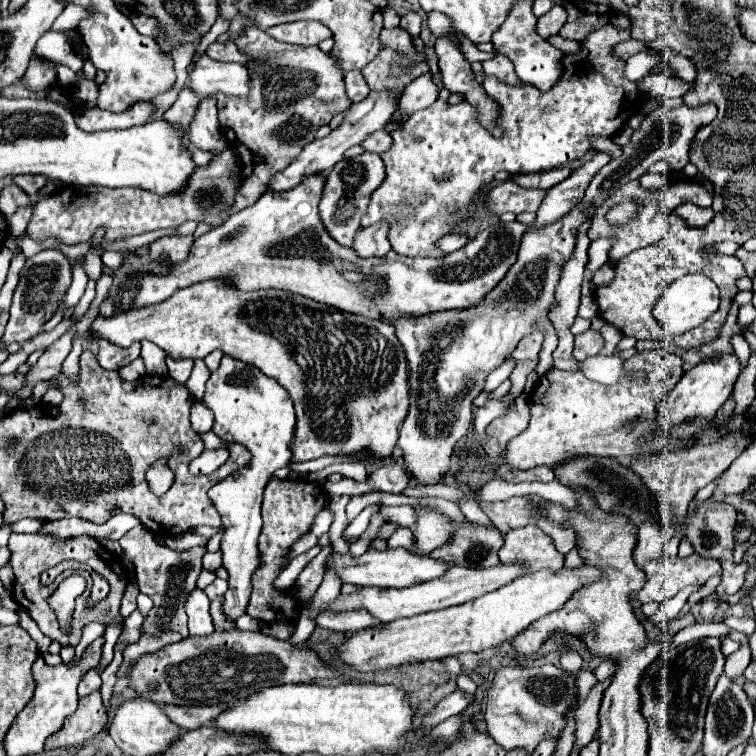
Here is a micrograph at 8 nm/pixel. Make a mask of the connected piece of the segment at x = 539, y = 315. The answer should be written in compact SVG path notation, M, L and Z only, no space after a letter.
M575 206L563 220L535 232L525 232L517 262L479 304L465 310L431 312L431 316L417 318L401 316L393 320L395 334L407 356L411 384L409 414L401 424L397 444L417 484L439 484L443 476L449 474L455 444L471 428L473 400L483 392L485 378L515 350L527 332L541 330L545 335L544 351L540 351L536 368L538 375L543 376L552 368L557 336L547 320L547 312L553 304L561 268L575 248L575 232L581 224L583 210Z

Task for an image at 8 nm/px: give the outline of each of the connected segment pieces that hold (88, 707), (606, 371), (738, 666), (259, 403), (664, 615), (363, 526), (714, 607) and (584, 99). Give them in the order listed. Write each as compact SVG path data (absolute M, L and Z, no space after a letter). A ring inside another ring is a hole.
M93 692L79 700L77 712L65 720L63 730L53 734L47 744L49 750L55 748L77 748L77 746L51 746L51 744L79 744L83 746L91 738L95 738L107 726L107 712L101 702L101 694Z
M593 356L591 360L579 362L579 370L583 376L589 376L591 380L603 382L603 384L615 384L623 370L623 360L619 356Z
M731 630L728 637L732 637L735 641L741 643L741 648L731 654L726 661L723 673L731 679L741 680L744 670L751 662L751 649L748 637L736 630Z
M223 356L217 372L211 372L207 380L207 390L203 404L215 414L213 432L223 442L239 442L251 452L251 464L237 472L237 476L227 476L223 482L215 484L209 490L209 498L213 500L217 512L221 514L225 536L221 542L223 566L229 572L229 590L223 594L221 612L227 620L237 620L245 614L249 596L251 596L251 574L259 566L259 518L261 518L261 496L267 480L277 468L285 468L291 464L291 442L295 440L295 410L287 390L259 368L235 360L231 356Z
M687 586L679 591L673 598L664 601L660 604L658 611L652 616L648 617L648 620L654 624L667 622L669 623L679 614L683 606L686 604L689 596L698 591L701 586Z
M377 505L369 506L365 510L353 520L347 529L343 532L342 538L346 541L346 539L351 537L360 536L369 526L371 517L377 512Z
M709 596L701 602L701 616L705 620L713 620L719 614L719 602L715 600L715 596Z
M603 26L603 28L599 28L599 30L593 30L593 32L587 36L587 40L581 44L581 52L579 52L579 54L569 54L569 56L563 58L563 76L561 76L561 78L557 80L557 84L555 84L549 92L545 92L545 94L539 92L535 86L507 86L507 84L499 82L497 78L485 78L483 88L487 90L487 94L489 94L489 96L499 104L499 108L501 108L501 110L499 110L499 124L505 128L505 136L503 136L503 138L491 136L491 134L475 120L475 118L477 118L477 110L475 110L471 104L459 102L459 104L455 104L455 106L447 106L445 100L447 100L449 92L443 88L441 94L439 94L439 100L437 100L435 104L431 104L431 106L427 106L427 108L411 114L411 118L403 124L403 132L391 134L391 136L393 136L393 144L391 144L391 148L389 148L387 152L381 154L381 158L383 158L383 162L385 162L385 166L387 166L387 180L373 192L371 204L369 204L369 208L367 208L367 218L361 220L361 228L367 228L367 226L371 226L371 224L375 224L375 222L379 222L379 220L385 220L385 222L391 226L391 228L389 228L389 242L391 242L391 246L393 246L393 250L395 250L397 254L443 258L445 252L441 252L441 250L437 248L437 242L439 242L443 236L455 232L455 230L461 226L461 222L467 222L471 216L475 216L477 210L475 210L475 206L473 206L473 200L479 196L481 190L487 188L487 184L493 180L495 172L499 172L499 170L507 170L507 172L511 172L511 174L519 174L519 172L541 172L541 170L551 170L551 168L563 166L563 164L567 164L567 162L579 160L579 158L583 158L583 156L591 150L591 142L589 142L591 136L595 136L595 134L597 134L597 136L616 135L624 127L627 119L634 115L631 111L631 104L633 103L637 106L637 111L639 110L642 97L640 96L641 92L637 90L637 82L629 82L629 80L623 76L623 66L625 66L625 62L619 60L619 58L613 54L613 46L615 46L617 42L623 42L623 40L629 40L629 38L631 38L629 30L617 30L615 26ZM415 136L421 136L423 140L421 140L421 142L415 142L415 140L413 140Z

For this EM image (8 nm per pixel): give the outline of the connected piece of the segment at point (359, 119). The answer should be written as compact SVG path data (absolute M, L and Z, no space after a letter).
M385 90L385 92L371 92L371 94L367 96L367 100L353 104L351 110L345 114L343 124L341 124L337 130L333 130L327 138L313 140L311 144L307 144L307 146L303 148L303 152L301 152L291 164L287 164L287 168L283 168L283 172L277 172L275 176L271 176L271 184L267 184L267 190L271 190L271 192L273 192L273 190L275 190L275 192L285 192L285 190L291 190L291 188L295 188L297 184L301 184L307 176L329 172L329 170L343 158L343 152L345 152L347 148L351 148L351 146L355 146L355 144L361 144L361 140L363 140L367 134L371 134L371 132L375 132L375 130L381 130L383 124L385 124L387 120L391 120L391 116L393 116L393 112L395 112L395 102L397 102L399 98L401 98L401 94Z

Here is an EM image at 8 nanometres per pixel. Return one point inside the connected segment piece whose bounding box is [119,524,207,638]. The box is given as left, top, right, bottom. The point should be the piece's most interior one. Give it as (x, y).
(167, 577)

